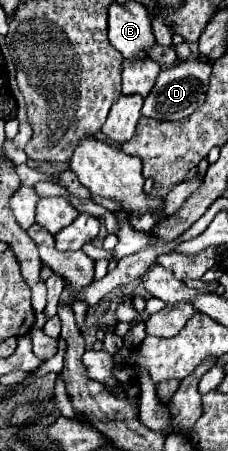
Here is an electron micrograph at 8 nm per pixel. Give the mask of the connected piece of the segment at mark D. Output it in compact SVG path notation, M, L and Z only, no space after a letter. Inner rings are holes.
M180 61L168 69L162 69L160 75L156 77L156 83L150 95L144 99L142 115L158 119L158 121L180 121L188 117L196 109L196 105L204 103L210 71L212 71L212 65L204 61Z

